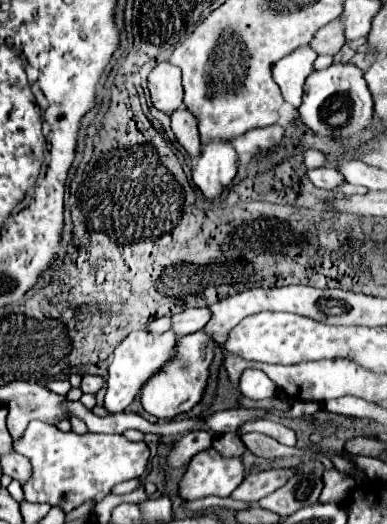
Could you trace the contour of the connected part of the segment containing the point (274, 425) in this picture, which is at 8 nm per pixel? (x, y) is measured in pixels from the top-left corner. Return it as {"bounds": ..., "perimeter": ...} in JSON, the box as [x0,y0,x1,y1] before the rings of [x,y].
{"bounds":[238,418,296,446],"perimeter":[[[268,418],[266,420],[256,420],[256,422],[248,422],[242,430],[238,430],[238,436],[246,434],[246,432],[262,432],[266,436],[272,436],[274,440],[278,440],[280,444],[286,444],[286,446],[296,446],[296,434],[294,430],[286,428],[284,424],[278,424],[278,422],[270,422]]]}

